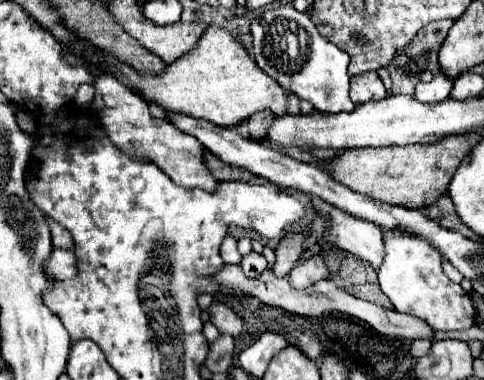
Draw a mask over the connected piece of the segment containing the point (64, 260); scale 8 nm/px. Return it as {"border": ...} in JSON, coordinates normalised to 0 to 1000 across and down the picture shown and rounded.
{"border":[[[110,655],[101,682],[89,692],[89,713],[110,739],[151,734],[159,724],[159,692],[155,671],[138,655]]]}

